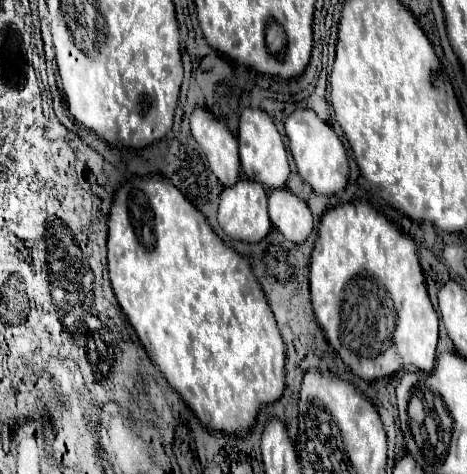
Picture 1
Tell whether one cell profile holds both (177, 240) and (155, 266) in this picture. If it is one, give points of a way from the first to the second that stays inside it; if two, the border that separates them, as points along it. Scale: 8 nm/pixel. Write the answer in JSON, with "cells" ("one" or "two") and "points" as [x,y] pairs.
{"cells":"one","points":[[168,255]]}

